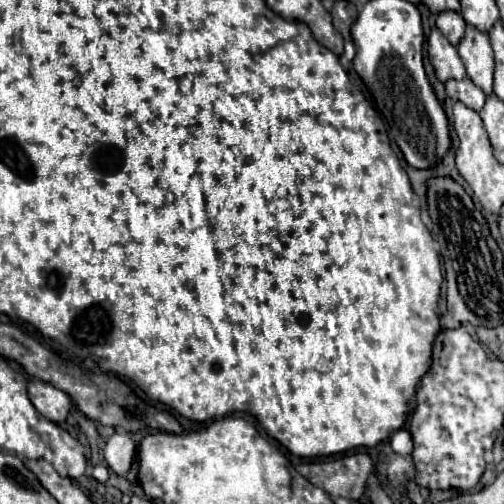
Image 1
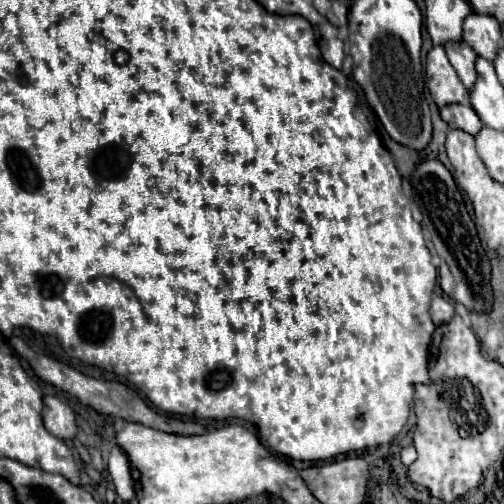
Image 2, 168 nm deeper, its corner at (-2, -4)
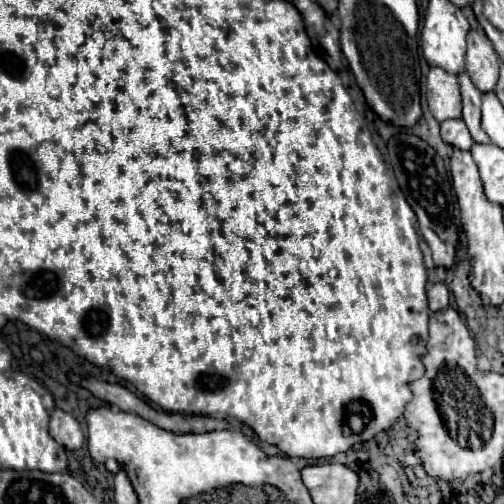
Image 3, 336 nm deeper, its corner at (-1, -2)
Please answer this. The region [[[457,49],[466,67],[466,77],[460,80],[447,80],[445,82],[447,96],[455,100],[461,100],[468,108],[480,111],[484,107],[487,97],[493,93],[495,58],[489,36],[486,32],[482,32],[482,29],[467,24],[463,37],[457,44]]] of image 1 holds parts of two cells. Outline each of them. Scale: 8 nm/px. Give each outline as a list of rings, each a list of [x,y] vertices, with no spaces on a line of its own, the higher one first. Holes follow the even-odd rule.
[[[467,24],[457,49],[466,67],[466,77],[470,77],[489,97],[493,93],[495,58],[488,34]]]
[[[463,77],[460,80],[451,79],[445,82],[446,93],[449,98],[461,100],[468,108],[480,111],[487,100],[482,88],[474,84],[470,77]]]

